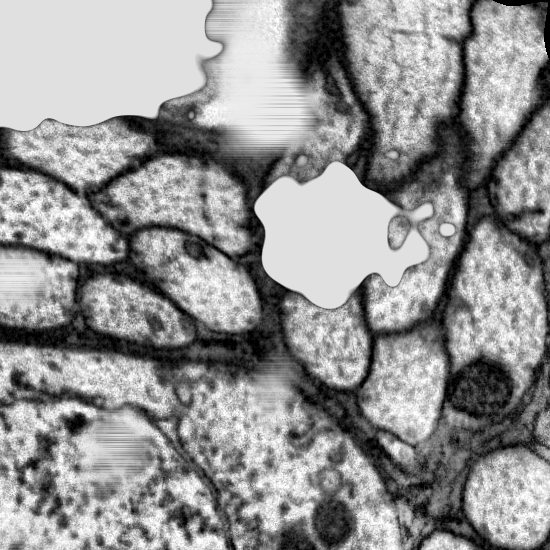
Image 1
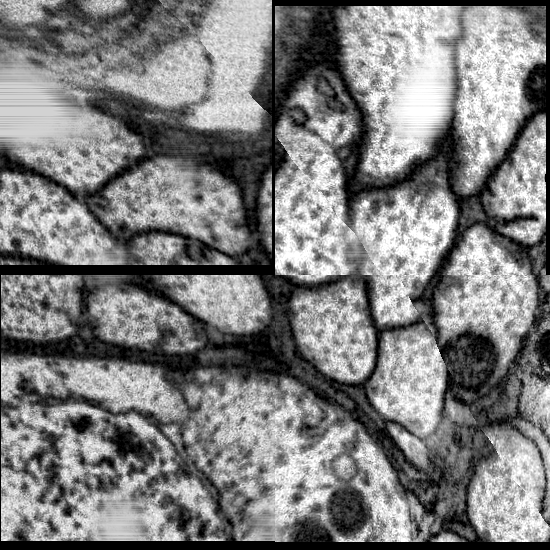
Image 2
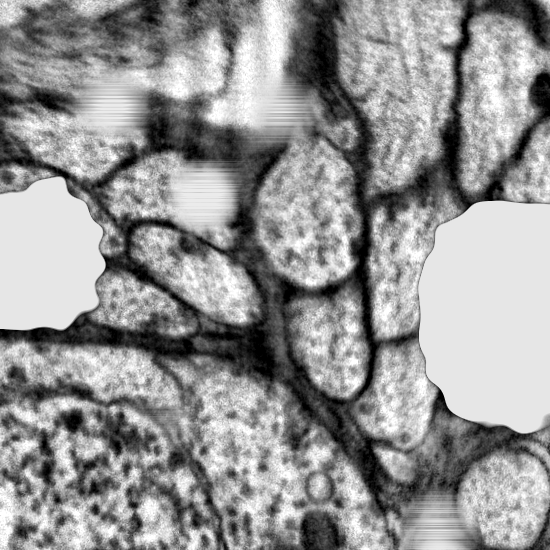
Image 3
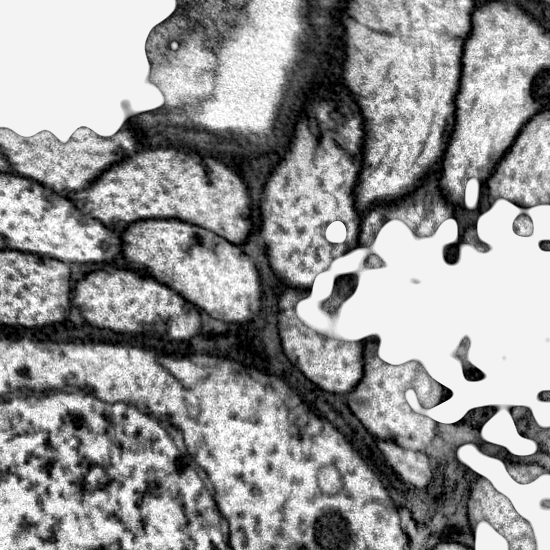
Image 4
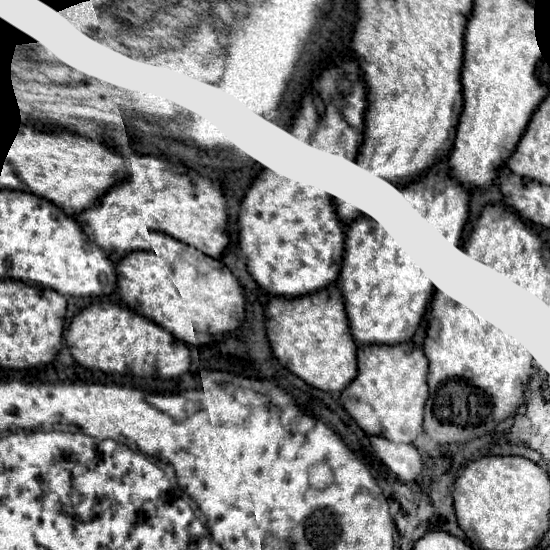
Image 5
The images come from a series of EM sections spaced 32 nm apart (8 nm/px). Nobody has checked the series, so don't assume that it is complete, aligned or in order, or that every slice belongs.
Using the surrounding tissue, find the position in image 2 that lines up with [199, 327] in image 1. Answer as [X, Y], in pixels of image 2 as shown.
[210, 330]

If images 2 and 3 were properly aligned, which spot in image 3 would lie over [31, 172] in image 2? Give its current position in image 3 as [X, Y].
[40, 163]

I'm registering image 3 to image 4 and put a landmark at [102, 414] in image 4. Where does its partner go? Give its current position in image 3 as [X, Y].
[97, 415]

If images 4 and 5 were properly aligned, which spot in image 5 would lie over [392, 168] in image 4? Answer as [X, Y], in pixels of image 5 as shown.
[399, 143]

